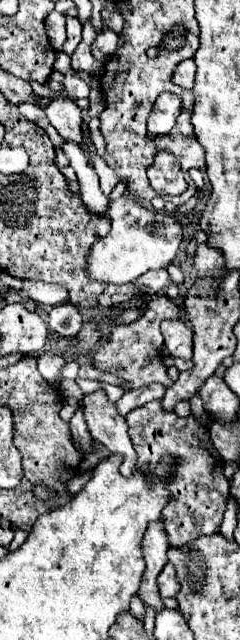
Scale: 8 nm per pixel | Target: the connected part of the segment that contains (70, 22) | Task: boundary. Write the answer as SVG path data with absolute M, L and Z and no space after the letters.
M67 18L67 40L61 50L65 54L73 54L79 42L81 42L81 24L77 18Z

